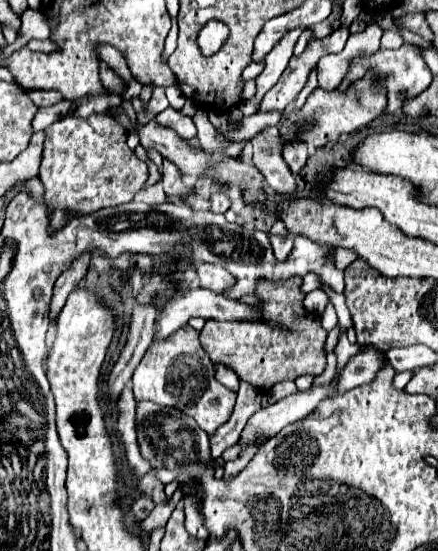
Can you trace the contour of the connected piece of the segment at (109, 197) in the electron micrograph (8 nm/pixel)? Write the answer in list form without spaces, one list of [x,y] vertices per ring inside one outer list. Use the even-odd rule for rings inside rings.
[[[108,113],[78,119],[66,115],[46,129],[46,143],[40,165],[40,181],[46,189],[44,199],[52,211],[52,227],[64,223],[64,213],[94,213],[104,207],[116,207],[132,201],[148,179],[148,167],[136,159],[126,145],[126,131]]]

